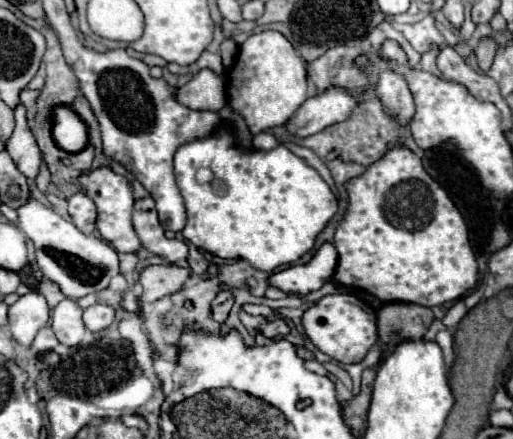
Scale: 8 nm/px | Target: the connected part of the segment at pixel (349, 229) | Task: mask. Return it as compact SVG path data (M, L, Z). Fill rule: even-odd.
M391 148L389 154L371 164L365 174L349 180L347 192L349 208L335 232L339 264L331 282L339 280L343 286L367 290L383 302L413 302L429 308L459 300L477 286L479 266L469 244L467 224L447 192L423 170L417 154L407 148Z

